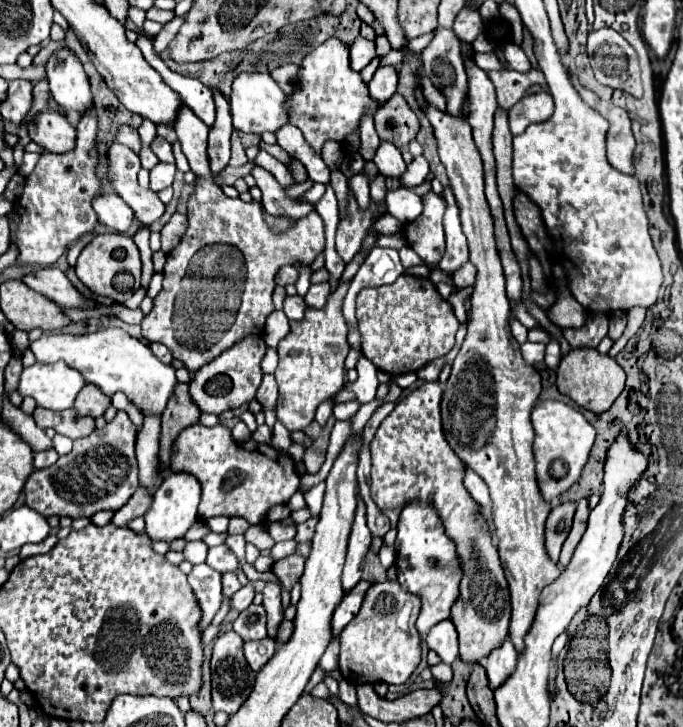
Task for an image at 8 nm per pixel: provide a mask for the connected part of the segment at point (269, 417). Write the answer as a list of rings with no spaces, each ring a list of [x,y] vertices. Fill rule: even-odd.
[[[264,374],[258,394],[256,394],[256,400],[262,404],[262,412],[266,414],[266,424],[272,428],[276,422],[274,408],[276,408],[276,400],[278,400],[278,384],[272,374]]]

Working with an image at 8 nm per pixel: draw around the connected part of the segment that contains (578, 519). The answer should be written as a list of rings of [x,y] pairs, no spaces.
[[[580,500],[578,502],[578,508],[576,508],[576,514],[574,514],[574,524],[572,524],[572,530],[562,546],[562,554],[560,554],[560,566],[566,566],[572,558],[572,552],[576,548],[576,544],[580,542],[584,530],[586,530],[586,520],[588,520],[588,514],[590,514],[590,508],[588,508],[588,500]]]

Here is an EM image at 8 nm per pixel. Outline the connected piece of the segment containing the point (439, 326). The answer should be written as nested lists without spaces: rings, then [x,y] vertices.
[[[408,276],[406,290],[362,290],[356,298],[356,316],[362,334],[362,354],[390,376],[418,372],[454,346],[458,320],[452,306],[428,278]]]

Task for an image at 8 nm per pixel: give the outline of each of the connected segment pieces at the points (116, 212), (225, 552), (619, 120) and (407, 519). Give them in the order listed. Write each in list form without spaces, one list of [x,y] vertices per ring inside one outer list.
[[[100,194],[92,200],[94,212],[98,214],[98,222],[116,230],[126,232],[134,220],[134,212],[118,194]]]
[[[222,544],[222,546],[214,546],[214,548],[208,550],[206,564],[212,566],[214,570],[218,570],[218,572],[228,572],[228,570],[236,570],[238,560],[232,554],[232,550],[226,544]]]
[[[572,78],[572,84],[578,88],[582,100],[610,122],[610,128],[606,134],[606,156],[608,156],[610,166],[614,166],[616,170],[620,170],[624,174],[634,174],[632,152],[634,152],[636,144],[634,144],[632,130],[630,130],[628,112],[624,108],[618,108],[610,102],[600,100],[594,92],[582,88],[576,78]]]
[[[420,502],[408,504],[400,512],[398,538],[396,538],[396,572],[400,586],[408,588],[422,600],[416,628],[424,638],[428,630],[444,618],[450,618],[450,608],[458,598],[460,564],[456,558],[454,542],[444,534],[438,514]]]

